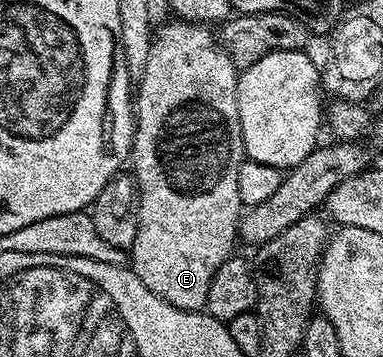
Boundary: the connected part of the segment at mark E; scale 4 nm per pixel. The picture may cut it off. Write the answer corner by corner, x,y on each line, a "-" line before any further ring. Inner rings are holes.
172,19
159,26
159,28
155,30
152,38
152,46
150,47
150,55
146,59
146,67
142,71
140,78
138,78
138,84
134,89
134,132
132,134
132,152
130,154
130,165
133,165
131,168
134,170
134,176
136,178
136,188
140,190
140,206
138,207
138,235
134,235
134,243
132,244
132,248
130,250
130,268
132,272
138,275
138,279
142,279
142,283
148,290
150,290
150,292
161,297
166,303
170,303
179,309
195,309
197,311
203,310
208,304
210,283
214,279
214,271
218,271
218,267
222,267
222,263
226,263
226,259
233,256
235,249
232,248
234,248
235,245
238,245
240,218
242,216
242,206
240,203
240,196
238,195
238,167
242,167
242,163
246,159
246,154
244,152
244,140
242,139
242,127
240,126
240,120
238,119
238,87
236,86
238,70
236,65
230,59
230,55
225,51
224,46
220,44
217,34
213,32
213,30
211,33
211,31
208,29
211,28
204,23
193,23
183,19

